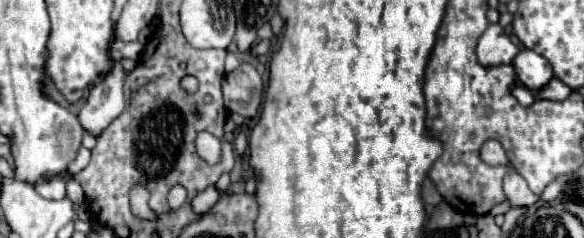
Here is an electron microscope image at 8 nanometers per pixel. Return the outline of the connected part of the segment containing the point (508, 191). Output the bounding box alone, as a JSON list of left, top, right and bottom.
[503,171,539,207]

